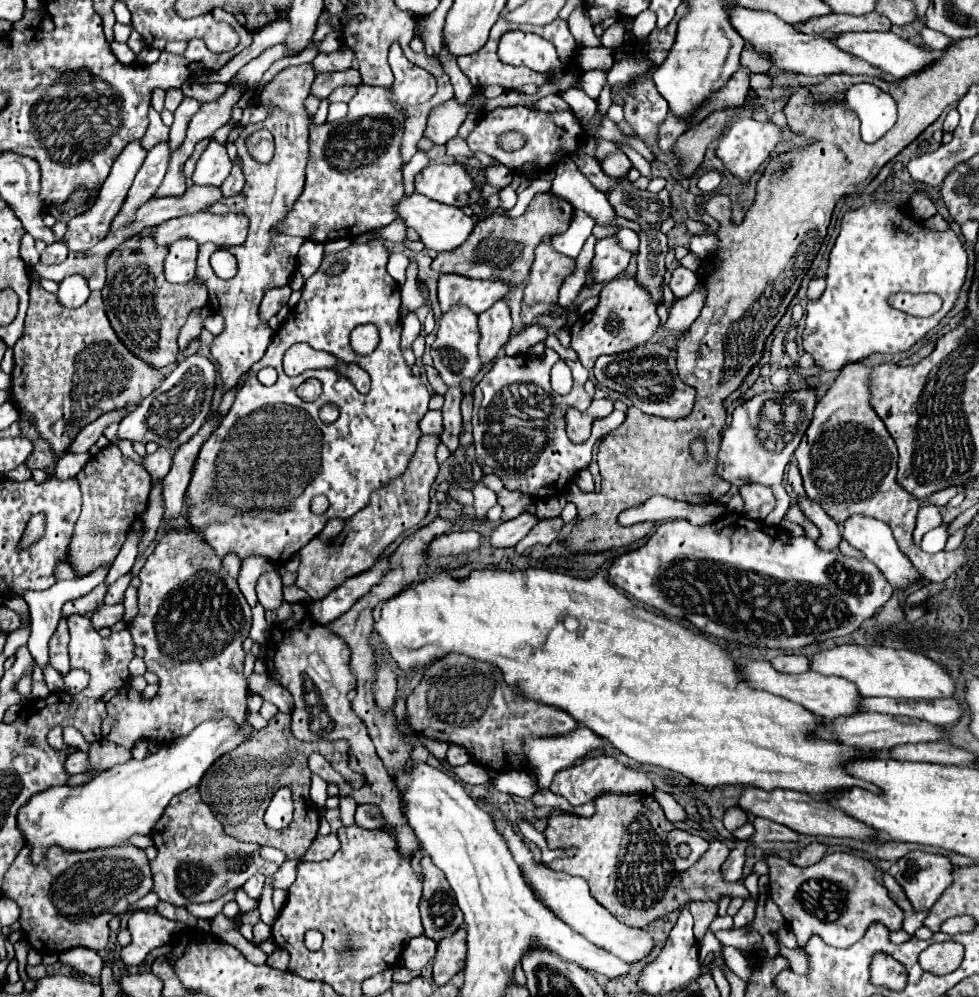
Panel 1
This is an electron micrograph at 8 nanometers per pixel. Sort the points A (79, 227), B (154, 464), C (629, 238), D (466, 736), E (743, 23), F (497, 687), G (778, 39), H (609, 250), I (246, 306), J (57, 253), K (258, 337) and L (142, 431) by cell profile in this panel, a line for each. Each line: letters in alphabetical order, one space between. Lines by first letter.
A
B
C
D F
E G
H
I K
J
L

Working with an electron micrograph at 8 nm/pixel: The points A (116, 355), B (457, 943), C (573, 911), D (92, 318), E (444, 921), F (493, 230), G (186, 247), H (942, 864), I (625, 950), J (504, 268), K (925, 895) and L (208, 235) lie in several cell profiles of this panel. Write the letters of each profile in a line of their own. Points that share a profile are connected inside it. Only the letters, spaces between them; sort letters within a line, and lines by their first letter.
A D
B
C I
E
F J
G
H K
L

